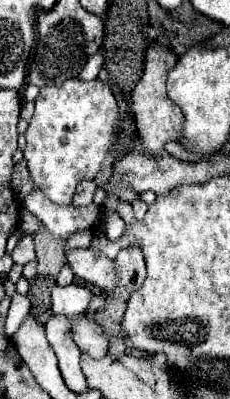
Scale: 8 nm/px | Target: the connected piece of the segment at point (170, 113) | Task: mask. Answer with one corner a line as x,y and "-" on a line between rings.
150,44
146,50
144,74
132,90
132,112
136,118
138,136
142,140
144,150
154,158
160,158
164,154
164,148
168,142
180,144
182,140
182,126
184,126
182,112
178,106
174,106
174,102
166,94
166,76
176,62
178,62
178,56
170,48
160,44

